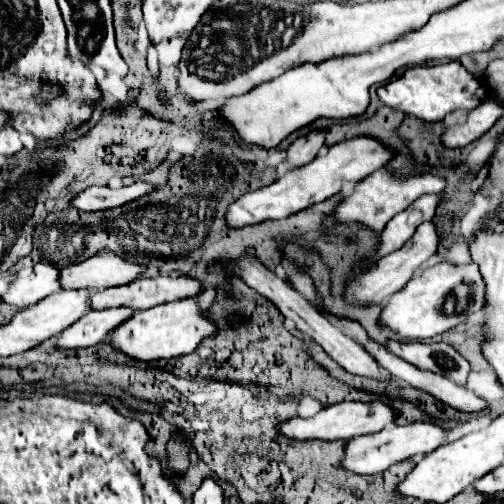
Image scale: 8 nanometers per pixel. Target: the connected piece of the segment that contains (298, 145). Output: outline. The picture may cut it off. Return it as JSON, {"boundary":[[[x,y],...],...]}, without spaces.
{"boundary":[[[312,130],[306,136],[300,136],[290,148],[288,148],[288,162],[294,166],[308,164],[316,158],[320,148],[324,146],[324,132],[322,130]]]}

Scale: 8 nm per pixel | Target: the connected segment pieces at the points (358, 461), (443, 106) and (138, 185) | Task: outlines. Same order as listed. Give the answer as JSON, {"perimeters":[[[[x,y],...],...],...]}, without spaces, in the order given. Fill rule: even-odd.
{"perimeters":[[[[410,422],[410,424],[392,424],[376,434],[366,434],[366,436],[356,436],[348,440],[348,450],[342,466],[346,470],[352,470],[356,474],[376,474],[388,470],[388,466],[402,462],[404,458],[414,458],[422,456],[426,452],[436,450],[446,442],[446,430],[440,428],[438,424],[432,422]]],[[[446,62],[446,64],[420,64],[406,68],[404,74],[396,80],[386,82],[378,90],[378,98],[382,104],[400,110],[404,114],[412,114],[426,122],[440,122],[446,114],[464,108],[474,110],[480,102],[488,98],[488,86],[476,74],[470,74],[460,62]]],[[[134,182],[132,186],[124,186],[118,190],[112,190],[108,186],[90,186],[82,192],[78,192],[70,204],[78,210],[108,210],[116,208],[122,202],[128,202],[130,198],[140,198],[148,194],[148,190],[154,190],[156,186],[146,184],[146,182]]]]}

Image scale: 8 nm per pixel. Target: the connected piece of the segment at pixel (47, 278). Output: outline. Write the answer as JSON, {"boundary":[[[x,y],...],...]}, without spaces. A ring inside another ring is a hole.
{"boundary":[[[36,264],[32,274],[20,276],[10,284],[10,288],[2,294],[2,302],[14,304],[18,308],[26,308],[58,292],[60,288],[62,288],[60,270],[52,264]]]}

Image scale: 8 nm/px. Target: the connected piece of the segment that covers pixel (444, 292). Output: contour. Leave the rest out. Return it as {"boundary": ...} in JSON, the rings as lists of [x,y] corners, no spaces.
{"boundary":[[[440,262],[416,278],[412,278],[400,292],[396,292],[384,306],[380,326],[388,326],[402,340],[428,340],[460,324],[470,312],[482,310],[486,304],[486,284],[476,262],[462,266]]]}

